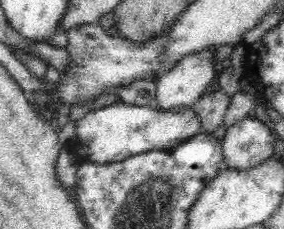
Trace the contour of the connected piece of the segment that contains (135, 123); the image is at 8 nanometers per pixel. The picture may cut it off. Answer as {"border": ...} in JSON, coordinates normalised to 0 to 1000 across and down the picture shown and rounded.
{"border":[[[419,441],[299,493],[264,533],[257,607],[299,646],[299,699],[342,716],[430,703],[454,681],[539,651],[602,651],[701,581],[701,511],[673,467],[623,467],[567,485],[535,467],[493,467]]]}

